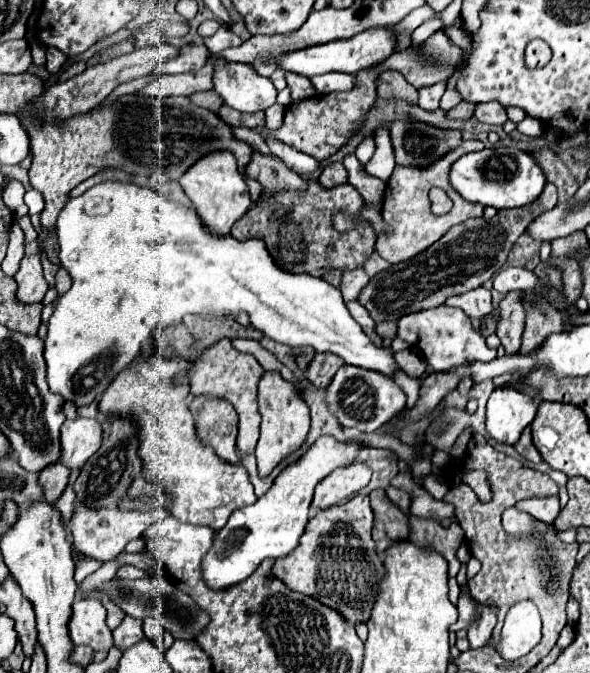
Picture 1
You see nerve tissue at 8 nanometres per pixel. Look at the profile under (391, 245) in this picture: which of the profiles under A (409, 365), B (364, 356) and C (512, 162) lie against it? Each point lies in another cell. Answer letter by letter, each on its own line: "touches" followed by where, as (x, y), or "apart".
A: apart
B: apart
C: touches (449, 169)

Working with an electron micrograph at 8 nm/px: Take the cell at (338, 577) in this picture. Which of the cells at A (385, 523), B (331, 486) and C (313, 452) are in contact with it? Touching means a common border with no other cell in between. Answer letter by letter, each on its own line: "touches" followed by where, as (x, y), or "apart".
A: touches (372, 526)
B: touches (338, 502)
C: touches (298, 542)

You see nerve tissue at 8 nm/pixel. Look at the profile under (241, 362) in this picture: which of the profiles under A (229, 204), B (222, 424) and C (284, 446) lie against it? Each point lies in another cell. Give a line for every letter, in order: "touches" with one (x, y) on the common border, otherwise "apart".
A: apart
B: touches (234, 409)
C: touches (258, 411)

